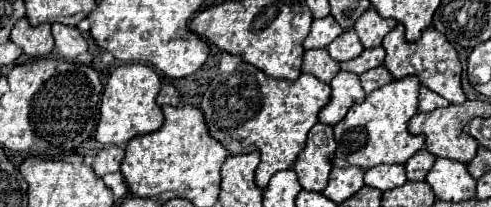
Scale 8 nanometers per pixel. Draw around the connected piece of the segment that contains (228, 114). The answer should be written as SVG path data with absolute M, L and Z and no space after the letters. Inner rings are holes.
M240 63L234 72L228 73L228 75L226 73L216 75L208 83L208 89L202 95L214 95L214 97L202 97L202 101L200 101L200 111L204 113L204 121L206 121L210 137L220 141L230 151L230 155L232 155L232 147L246 147L246 149L252 147L262 153L260 165L256 171L256 185L260 189L264 189L274 173L292 169L298 153L306 145L308 129L318 123L318 111L330 99L330 85L318 81L316 77L304 75L304 73L296 81L276 81L252 65Z

